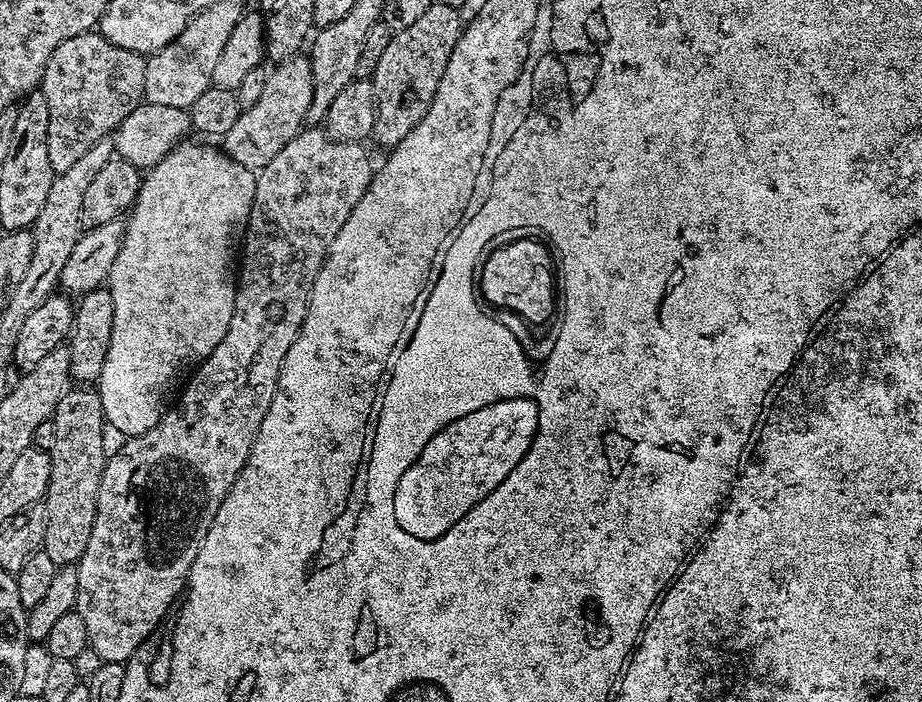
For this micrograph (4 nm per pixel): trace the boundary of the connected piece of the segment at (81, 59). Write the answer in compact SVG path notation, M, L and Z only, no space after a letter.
M99 31L83 32L74 38L66 38L54 54L50 54L50 62L46 62L42 91L46 98L46 106L50 110L50 126L46 130L46 150L50 153L50 166L53 173L59 174L70 170L94 142L104 136L113 135L119 124L128 114L144 100L144 83L146 82L145 57L136 52L124 50L122 46L114 46Z

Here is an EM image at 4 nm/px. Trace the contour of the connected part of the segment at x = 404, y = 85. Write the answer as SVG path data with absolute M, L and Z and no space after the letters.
M434 2L418 22L406 26L406 30L395 33L389 45L382 50L382 56L378 59L377 68L374 70L372 81L372 93L374 94L374 126L372 127L371 139L377 140L384 150L391 150L395 144L402 142L422 118L426 118L426 110L430 110L430 102L438 90L438 82L446 70L446 62L450 62L450 54L458 42L462 31L461 9L451 8L442 2Z

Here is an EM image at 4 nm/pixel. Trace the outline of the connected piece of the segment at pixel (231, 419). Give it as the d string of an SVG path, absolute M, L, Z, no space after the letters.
M308 126L301 130L293 140L286 142L286 146L282 146L282 150L278 150L278 154L274 154L274 158L270 158L270 162L266 162L266 166L256 172L254 206L250 210L248 231L242 237L242 255L238 260L234 318L230 318L230 330L226 330L226 338L222 338L222 342L218 342L216 349L200 363L200 367L187 377L186 383L179 393L179 396L181 395L180 401L178 401L178 396L175 403L169 407L164 417L153 428L146 430L146 434L128 438L118 454L106 460L102 482L98 490L94 530L90 530L90 542L86 542L86 554L82 554L79 564L76 565L78 598L74 610L78 614L82 614L82 622L86 622L88 647L98 650L100 657L107 663L124 664L127 662L138 650L138 646L143 644L164 623L166 617L173 611L178 597L185 591L188 583L188 571L194 558L198 558L198 550L214 522L214 514L218 514L218 506L222 506L230 486L234 486L242 466L246 466L248 455L254 446L254 438L262 426L262 418L266 418L266 410L270 410L270 402L274 402L274 390L278 386L282 362L286 358L286 350L290 350L290 346L304 321L304 315L308 309L308 295L314 286L314 278L318 278L318 270L322 270L330 246L334 242L338 230L342 230L342 222L346 222L346 218L350 218L350 210L354 210L354 206L358 206L362 194L366 194L366 190L370 186L374 175L374 163L372 164L364 147L363 143L355 144L354 142L332 140L323 127Z

